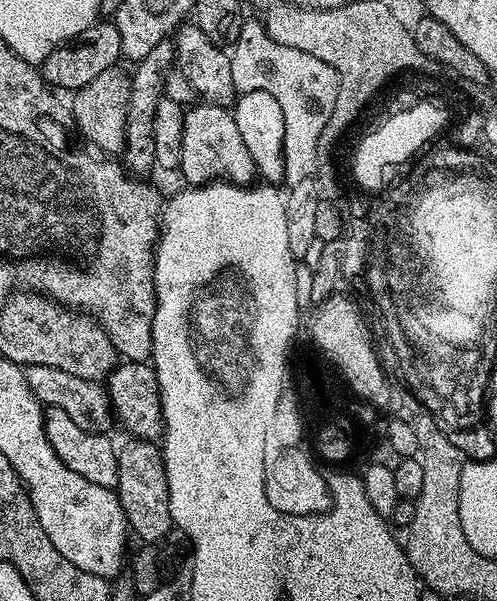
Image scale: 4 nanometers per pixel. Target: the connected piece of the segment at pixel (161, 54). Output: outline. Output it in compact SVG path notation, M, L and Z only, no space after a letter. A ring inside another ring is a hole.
M171 39L158 42L146 58L135 61L131 69L130 102L126 108L126 144L122 151L122 160L125 167L134 174L147 175L146 173L156 164L156 151L154 150L154 118L156 107L166 92L166 77L168 69L176 59L176 50Z

